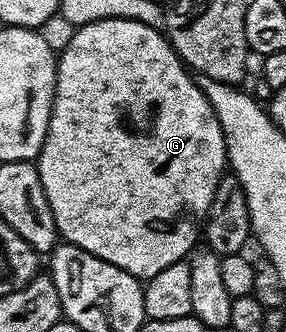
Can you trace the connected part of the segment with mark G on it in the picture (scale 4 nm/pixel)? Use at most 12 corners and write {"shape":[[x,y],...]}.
{"shape":[[79,25],[38,157],[56,231],[146,282],[222,126],[160,28]]}

